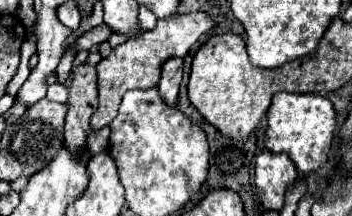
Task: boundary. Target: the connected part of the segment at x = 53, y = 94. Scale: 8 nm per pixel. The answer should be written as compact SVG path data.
M54 83L48 87L46 98L50 101L66 103L68 99L68 89L59 83Z

